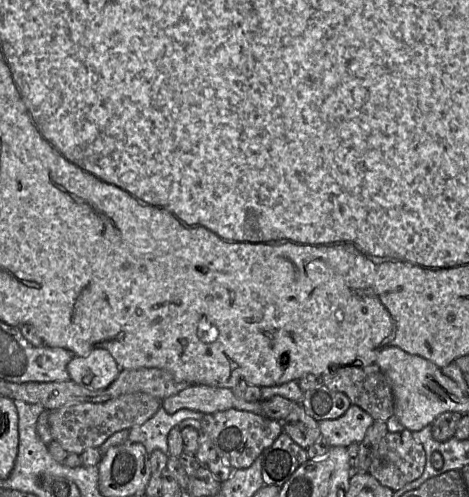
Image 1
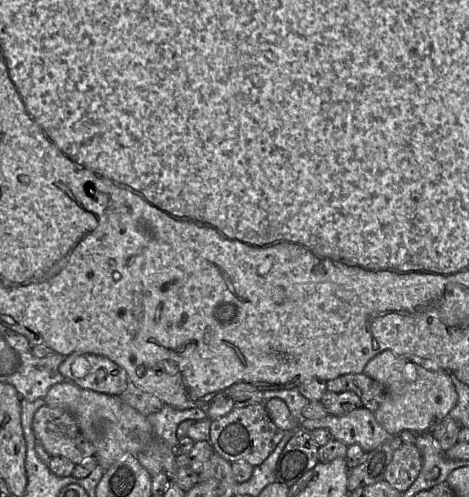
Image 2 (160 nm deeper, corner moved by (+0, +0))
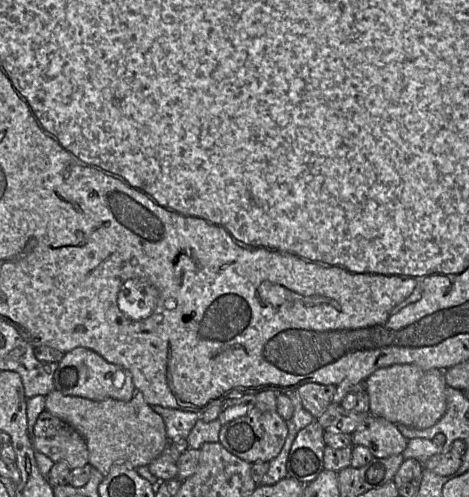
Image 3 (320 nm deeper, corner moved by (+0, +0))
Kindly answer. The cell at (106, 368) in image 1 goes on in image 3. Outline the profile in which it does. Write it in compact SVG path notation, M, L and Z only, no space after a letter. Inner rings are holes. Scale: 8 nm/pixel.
M77 347L64 354L54 373L54 387L64 395L78 396L94 401L111 398L128 402L136 392L129 370L107 362L96 352L84 347Z

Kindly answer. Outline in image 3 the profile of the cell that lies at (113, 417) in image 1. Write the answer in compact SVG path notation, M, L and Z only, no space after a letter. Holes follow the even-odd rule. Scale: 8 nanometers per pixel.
M46 409L34 425L32 445L35 451L46 455L53 463L65 463L72 470L89 464L89 452L84 438Z

